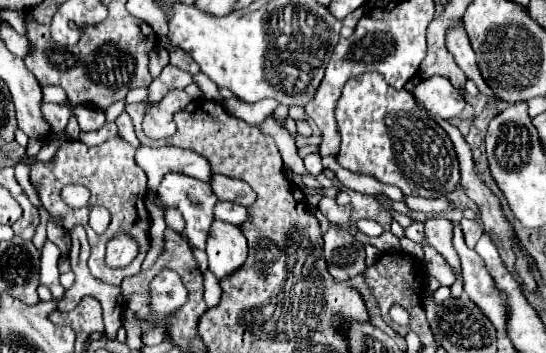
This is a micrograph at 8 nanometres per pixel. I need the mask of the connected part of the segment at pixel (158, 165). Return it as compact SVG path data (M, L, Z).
M141 146L137 150L135 160L145 170L148 188L154 192L156 205L163 211L165 207L157 195L157 188L163 174L181 172L181 174L193 176L193 178L203 180L203 182L211 182L211 178L213 178L211 164L203 156L199 156L191 150L179 150L175 146L165 146L165 148Z

